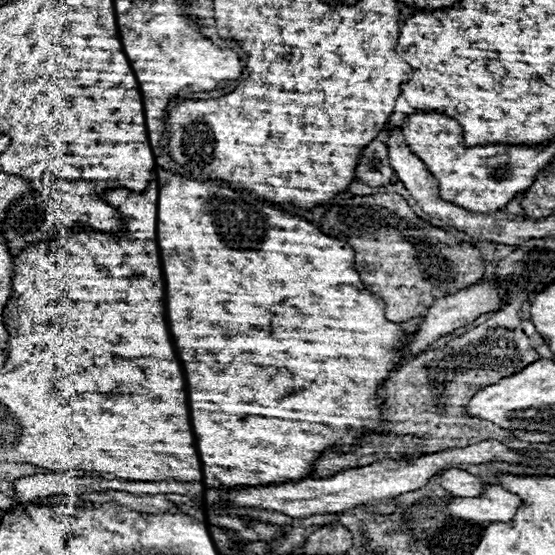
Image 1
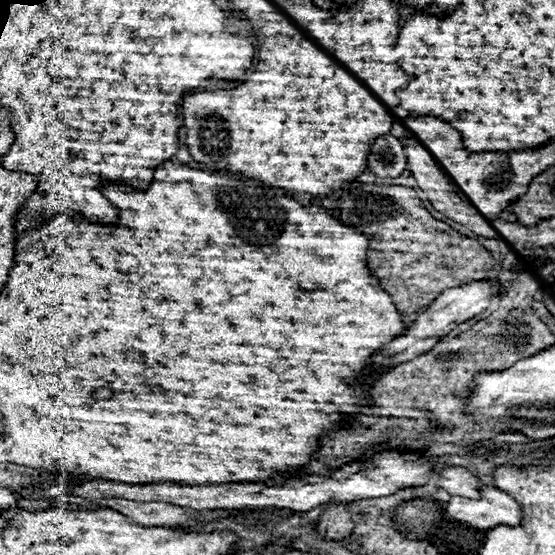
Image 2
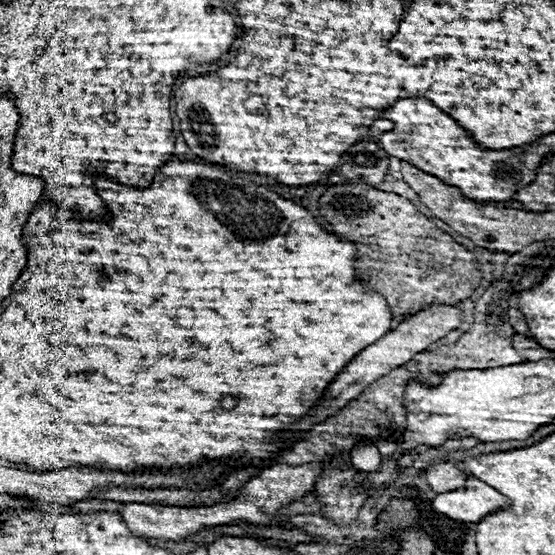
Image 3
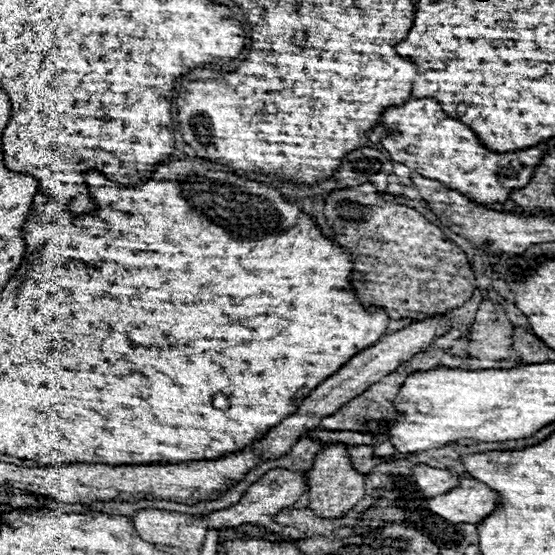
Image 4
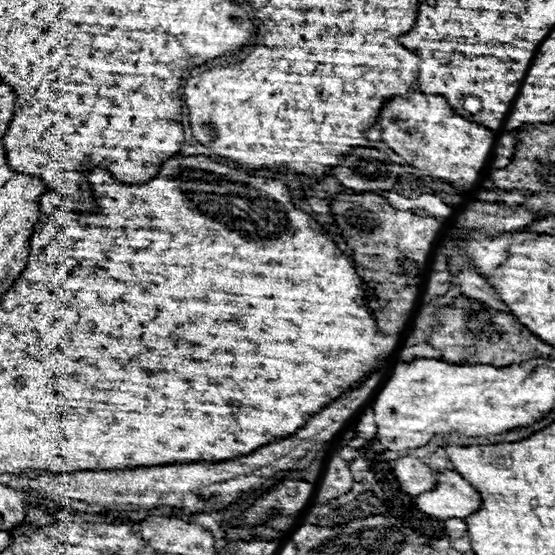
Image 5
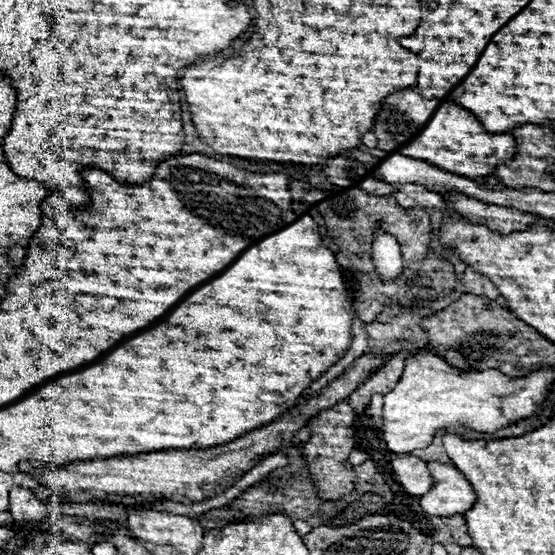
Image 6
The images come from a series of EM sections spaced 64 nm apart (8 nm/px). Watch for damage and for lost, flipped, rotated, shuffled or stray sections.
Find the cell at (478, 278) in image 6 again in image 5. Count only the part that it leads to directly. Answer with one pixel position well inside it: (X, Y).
(473, 286)

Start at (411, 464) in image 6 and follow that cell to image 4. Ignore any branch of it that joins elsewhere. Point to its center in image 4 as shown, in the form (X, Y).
(431, 481)

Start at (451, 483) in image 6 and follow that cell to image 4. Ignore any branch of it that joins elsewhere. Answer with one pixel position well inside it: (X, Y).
(471, 502)

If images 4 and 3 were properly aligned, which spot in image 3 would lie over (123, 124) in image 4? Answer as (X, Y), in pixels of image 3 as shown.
(128, 120)

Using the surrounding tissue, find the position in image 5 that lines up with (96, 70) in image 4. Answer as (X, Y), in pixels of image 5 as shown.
(103, 71)

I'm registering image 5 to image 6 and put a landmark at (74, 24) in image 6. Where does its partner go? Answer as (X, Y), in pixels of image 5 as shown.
(72, 20)

